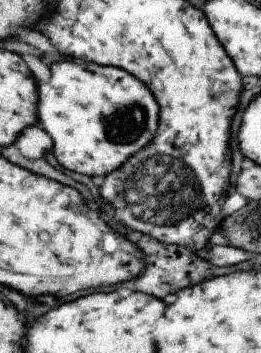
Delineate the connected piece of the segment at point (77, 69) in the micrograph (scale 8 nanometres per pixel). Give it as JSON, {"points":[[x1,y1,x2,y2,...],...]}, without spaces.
{"points":[[75,60,55,62,48,69,49,80,36,81,37,123,51,138,50,151,65,170,98,180,153,140,159,105,134,76,120,68]]}

